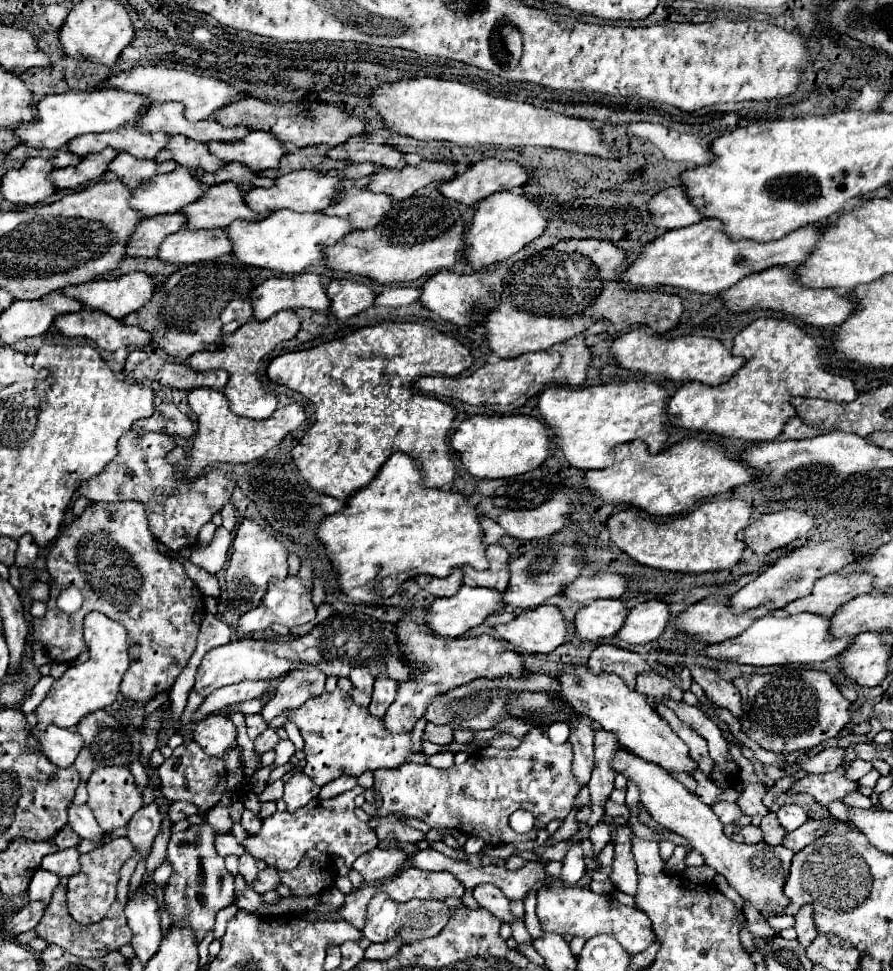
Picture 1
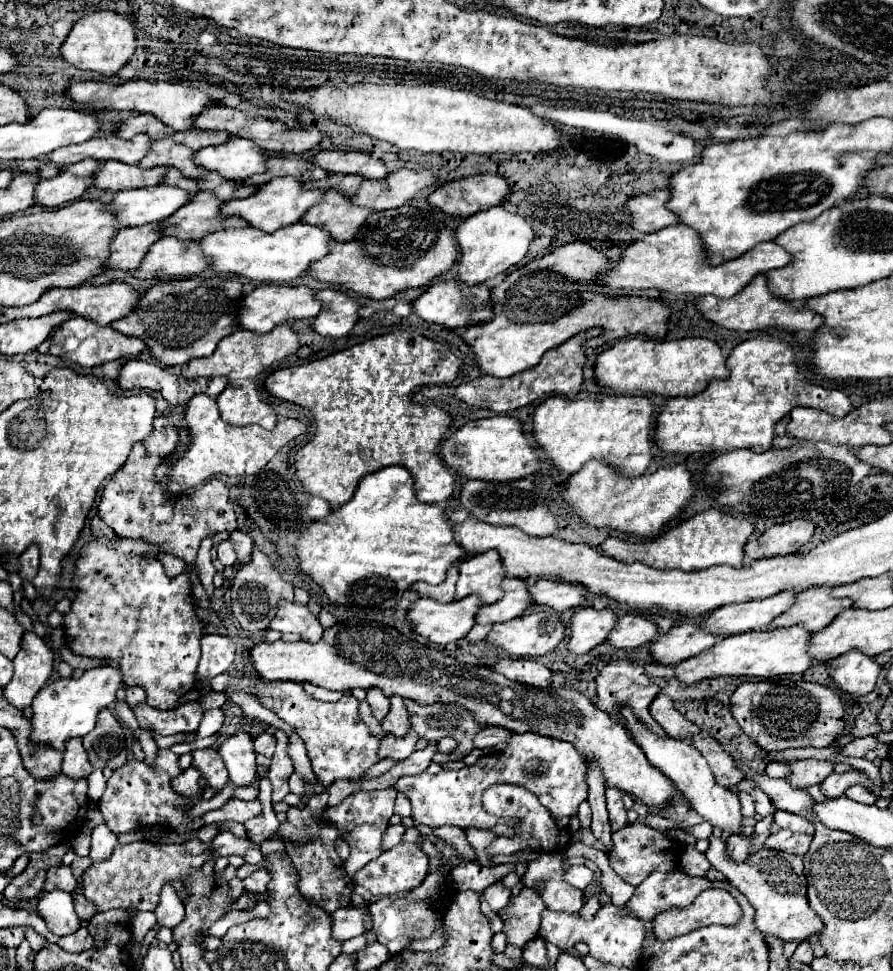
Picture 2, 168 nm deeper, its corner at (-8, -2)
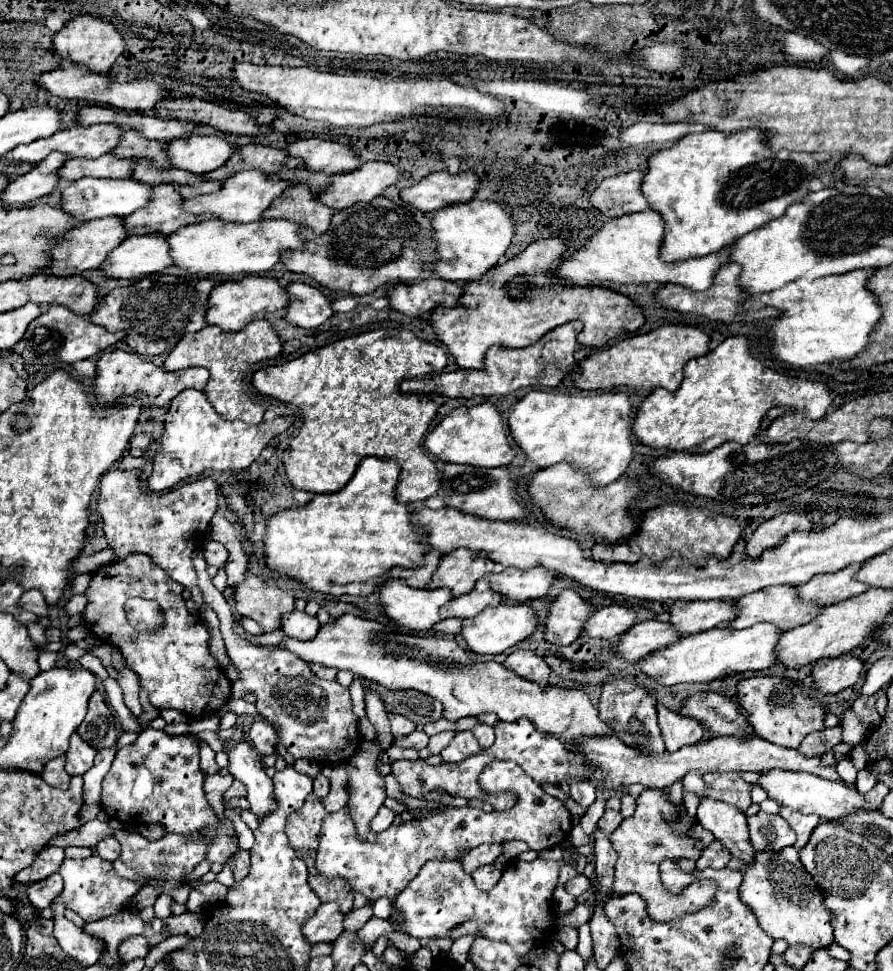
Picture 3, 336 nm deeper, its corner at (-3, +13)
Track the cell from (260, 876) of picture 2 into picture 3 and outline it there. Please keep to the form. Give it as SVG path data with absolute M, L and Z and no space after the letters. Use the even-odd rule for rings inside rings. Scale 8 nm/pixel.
M238 851L230 859L230 869L232 869L234 881L242 881L246 877L246 873L250 873L250 853L248 851Z

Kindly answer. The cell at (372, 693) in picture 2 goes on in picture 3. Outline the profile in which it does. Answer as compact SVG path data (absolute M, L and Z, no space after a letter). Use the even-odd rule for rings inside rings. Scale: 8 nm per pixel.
M366 693L366 715L368 715L370 723L374 725L376 739L382 741L382 751L390 749L394 743L394 737L390 733L390 723L386 717L384 703L380 701L380 697L376 693Z

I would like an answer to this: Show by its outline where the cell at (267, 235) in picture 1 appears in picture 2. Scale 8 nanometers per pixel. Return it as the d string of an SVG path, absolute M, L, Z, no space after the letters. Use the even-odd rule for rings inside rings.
M297 222L275 230L273 234L261 232L259 228L253 226L219 230L201 240L201 250L207 258L211 258L211 266L217 272L237 274L267 284L283 284L305 274L311 262L321 260L325 254L329 254L331 240L333 238L327 230Z

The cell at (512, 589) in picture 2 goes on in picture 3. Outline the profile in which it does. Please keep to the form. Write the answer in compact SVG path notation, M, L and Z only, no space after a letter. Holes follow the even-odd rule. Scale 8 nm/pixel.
M486 577L480 579L474 589L466 595L460 595L460 597L452 597L450 599L450 605L446 605L446 609L442 609L442 619L450 619L450 617L458 617L458 619L468 619L468 617L474 617L478 615L484 607L494 607L502 601L504 597L500 593L496 593Z

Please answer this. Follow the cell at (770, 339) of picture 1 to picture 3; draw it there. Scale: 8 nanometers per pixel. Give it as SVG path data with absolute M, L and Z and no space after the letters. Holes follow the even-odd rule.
M728 337L708 355L690 359L684 367L684 381L674 393L654 389L642 401L632 433L642 445L654 449L708 453L726 441L746 445L758 433L762 417L778 405L820 419L832 405L832 397L824 383L776 373L750 355L744 337Z

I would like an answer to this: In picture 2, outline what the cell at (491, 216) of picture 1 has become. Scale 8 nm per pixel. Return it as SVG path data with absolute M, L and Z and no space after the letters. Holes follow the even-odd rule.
M493 206L469 216L457 228L457 242L461 248L459 280L465 284L479 284L495 278L501 272L507 272L511 266L523 260L533 238L535 230L531 228L531 222L525 216L507 212L503 206Z

